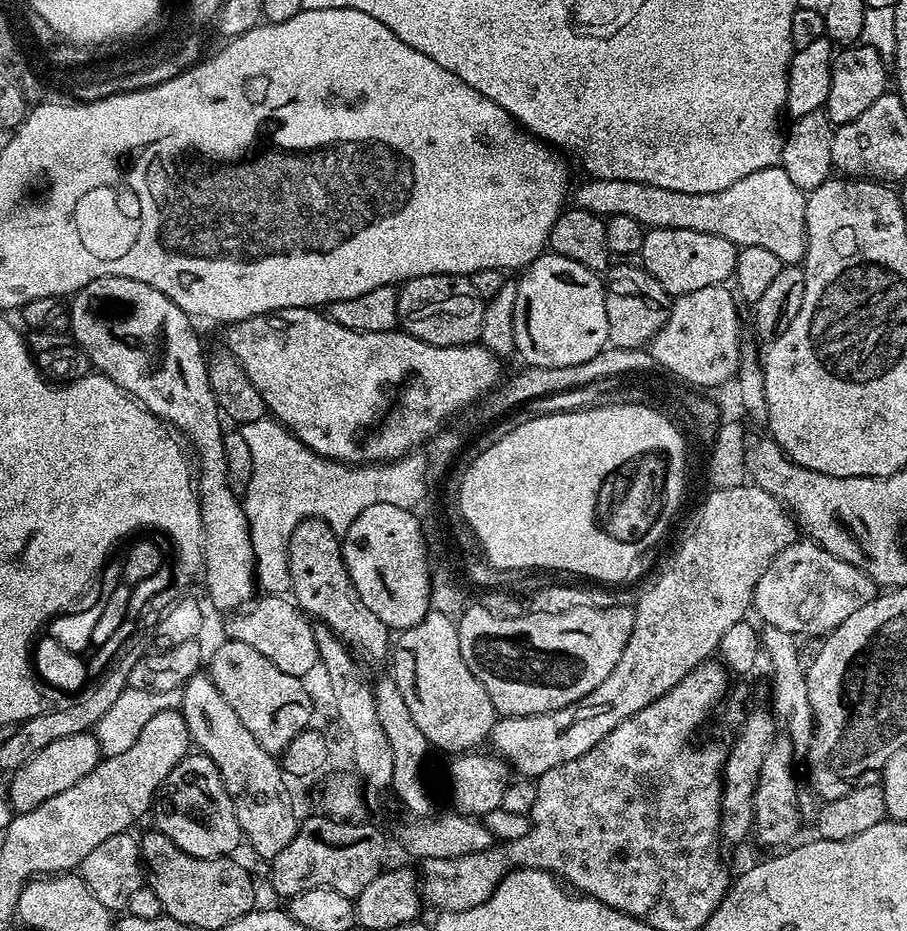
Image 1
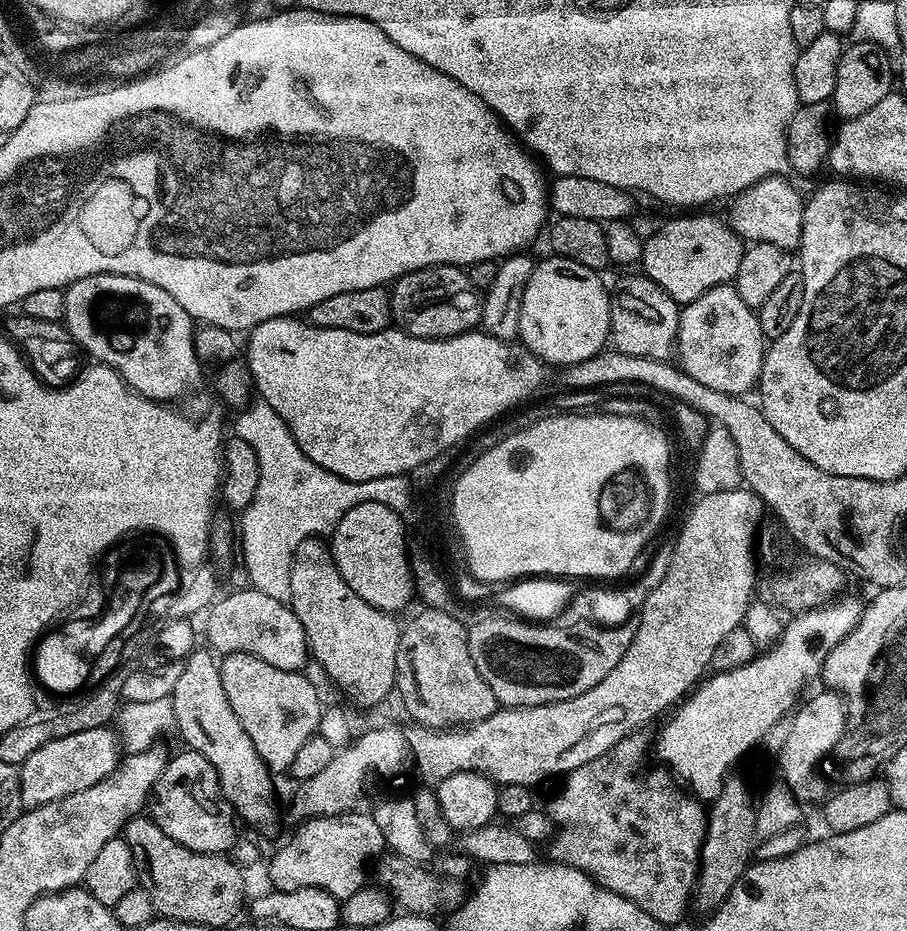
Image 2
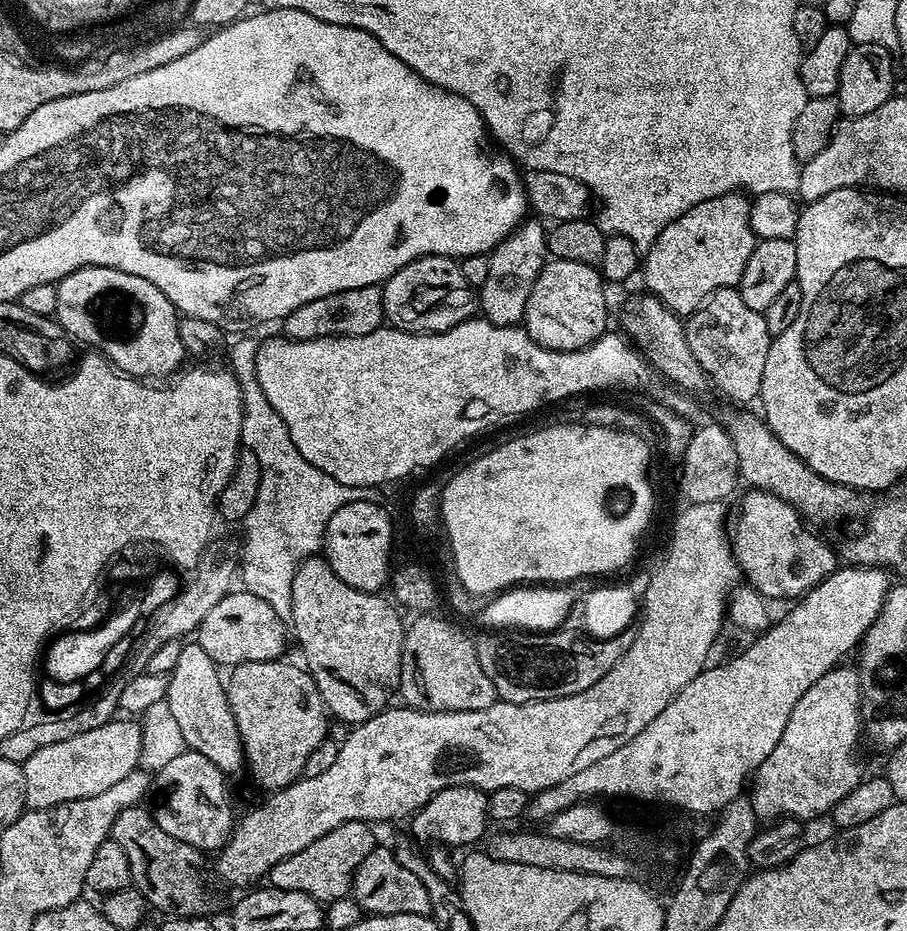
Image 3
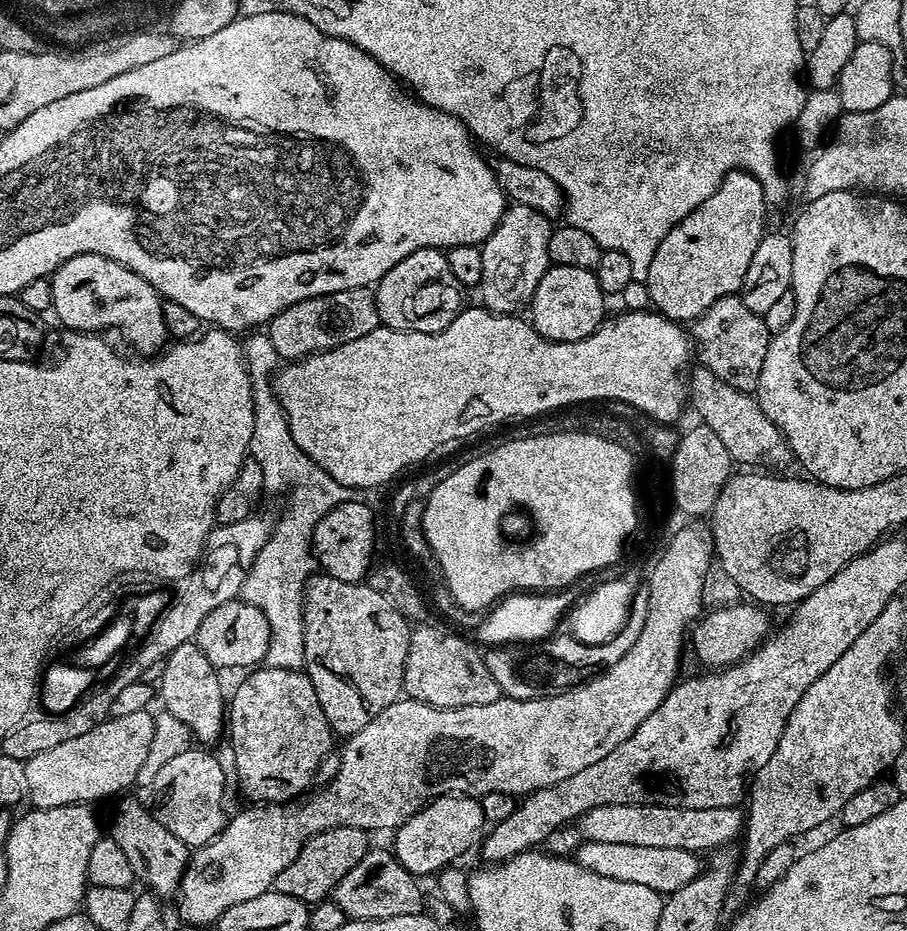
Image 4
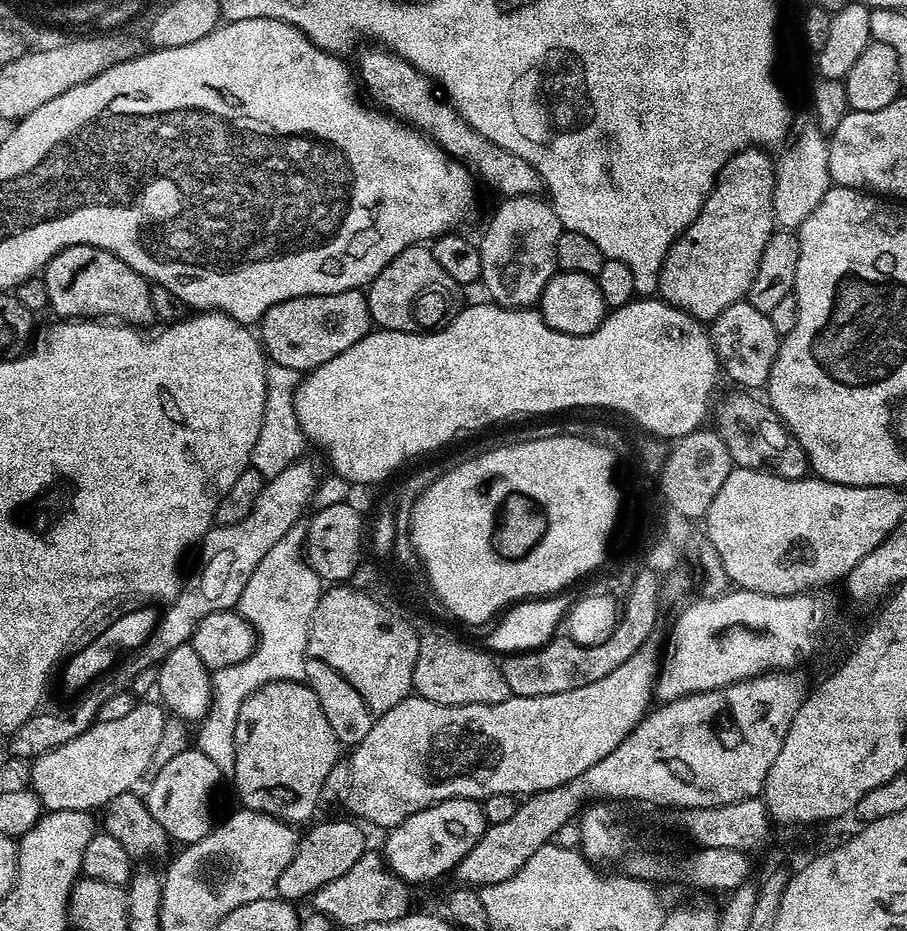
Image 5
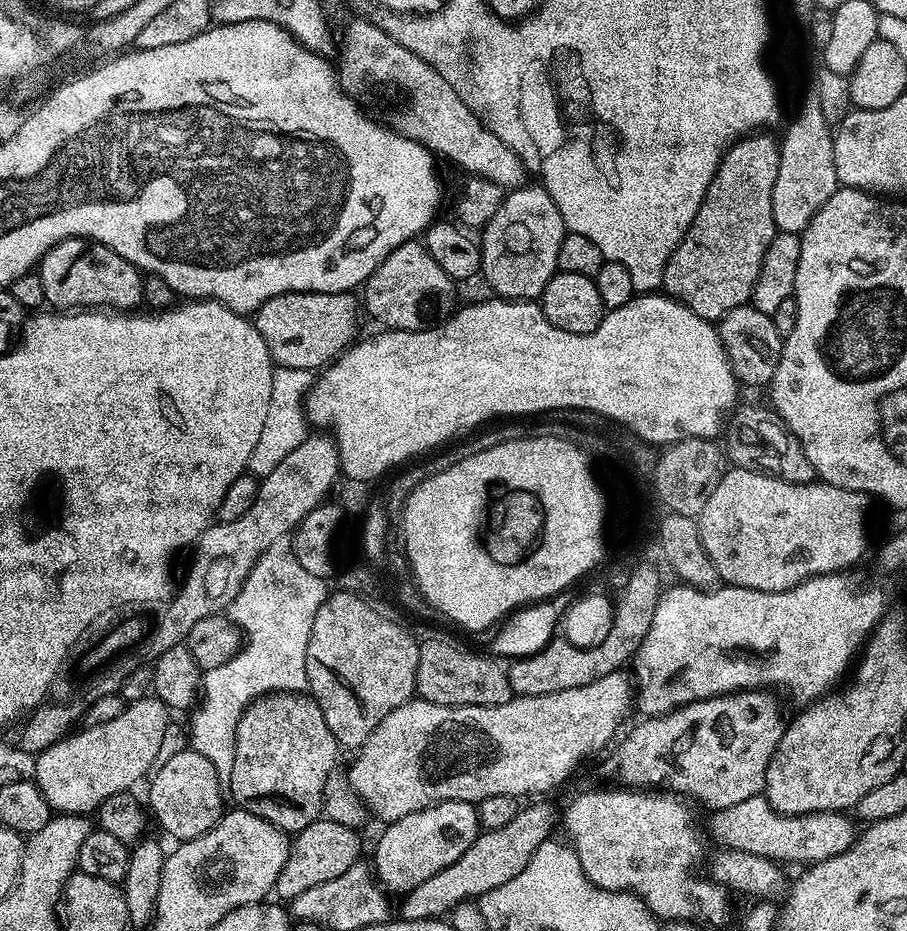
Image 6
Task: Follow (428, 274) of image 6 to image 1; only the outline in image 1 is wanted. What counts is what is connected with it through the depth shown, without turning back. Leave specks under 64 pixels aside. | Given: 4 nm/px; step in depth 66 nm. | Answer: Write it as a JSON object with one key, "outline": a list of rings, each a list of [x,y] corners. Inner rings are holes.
{"outline":[[[430,274],[403,281],[396,297],[399,327],[435,348],[465,348],[467,344],[477,343],[482,334],[485,301],[471,291],[472,282],[467,276]]]}

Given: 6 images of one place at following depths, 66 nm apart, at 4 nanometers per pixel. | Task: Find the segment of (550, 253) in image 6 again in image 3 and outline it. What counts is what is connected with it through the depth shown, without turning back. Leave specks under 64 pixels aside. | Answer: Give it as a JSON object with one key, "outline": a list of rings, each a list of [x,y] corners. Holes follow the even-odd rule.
{"outline":[[[528,218],[513,228],[497,248],[487,253],[490,271],[478,290],[478,308],[483,319],[498,326],[516,326],[523,321],[530,290],[534,290],[534,282],[544,269],[547,250],[545,225],[539,219]]]}

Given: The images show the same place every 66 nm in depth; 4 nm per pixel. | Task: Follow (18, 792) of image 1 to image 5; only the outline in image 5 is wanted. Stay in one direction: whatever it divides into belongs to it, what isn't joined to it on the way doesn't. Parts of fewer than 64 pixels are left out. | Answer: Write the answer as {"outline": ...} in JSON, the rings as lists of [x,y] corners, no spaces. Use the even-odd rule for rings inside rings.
{"outline":[[[148,702],[133,703],[130,714],[122,718],[102,722],[97,719],[85,732],[78,734],[78,738],[70,738],[70,742],[62,742],[54,750],[37,756],[30,764],[30,787],[39,798],[41,805],[47,811],[78,810],[91,813],[92,808],[103,809],[110,802],[110,798],[123,792],[133,791],[136,783],[149,775],[152,768],[154,750],[158,750],[158,742],[162,742],[162,730],[166,719],[166,712],[159,703],[144,704]]]}

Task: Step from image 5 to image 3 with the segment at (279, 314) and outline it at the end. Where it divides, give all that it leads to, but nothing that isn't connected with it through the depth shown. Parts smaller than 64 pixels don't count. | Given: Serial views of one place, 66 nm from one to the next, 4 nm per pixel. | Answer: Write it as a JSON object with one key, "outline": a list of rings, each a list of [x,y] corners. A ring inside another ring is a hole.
{"outline":[[[379,284],[358,286],[354,290],[342,290],[338,294],[326,294],[326,298],[314,298],[306,306],[298,306],[282,321],[283,335],[290,340],[317,340],[327,336],[361,336],[378,330],[384,323],[383,287]]]}

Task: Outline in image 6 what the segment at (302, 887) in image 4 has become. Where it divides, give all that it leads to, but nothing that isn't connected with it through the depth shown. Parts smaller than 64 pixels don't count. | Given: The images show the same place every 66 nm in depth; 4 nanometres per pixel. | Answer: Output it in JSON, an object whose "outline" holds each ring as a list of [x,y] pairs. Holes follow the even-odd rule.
{"outline":[[[327,818],[315,820],[310,826],[295,833],[288,845],[286,866],[282,866],[282,874],[278,874],[275,895],[280,895],[281,901],[290,902],[305,890],[322,886],[322,882],[334,882],[334,878],[346,874],[350,866],[361,863],[360,835],[357,829],[347,828]]]}

